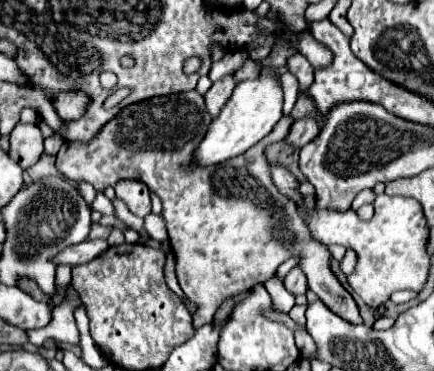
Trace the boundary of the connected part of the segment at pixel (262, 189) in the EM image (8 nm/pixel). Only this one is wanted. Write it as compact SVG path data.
M196 90L190 92L178 92L170 96L158 96L148 98L136 104L130 104L128 108L122 108L114 120L110 120L102 132L92 142L64 142L56 156L56 168L70 180L86 180L96 190L104 190L106 186L114 186L118 180L142 180L152 192L156 192L162 200L162 218L166 220L166 230L170 238L170 246L176 256L176 274L182 290L190 300L198 304L198 312L194 316L194 326L200 328L208 322L212 322L214 312L218 310L218 304L224 302L230 296L238 296L242 292L250 292L254 284L264 284L270 280L276 272L276 268L286 262L292 256L298 256L298 268L302 268L304 276L308 278L310 290L338 316L352 324L362 324L362 316L358 312L358 306L354 298L346 292L346 288L340 284L336 274L332 272L332 254L328 246L318 244L310 236L310 228L306 228L306 222L302 216L298 216L298 210L294 208L292 200L286 200L278 188L274 188L274 180L270 180L270 164L264 156L267 145L283 140L293 124L290 116L283 116L270 134L265 136L258 144L250 148L250 152L226 160L216 166L208 168L194 168L192 172L186 172L180 168L192 154L192 150L198 146L198 142L206 134L206 104L204 96Z

